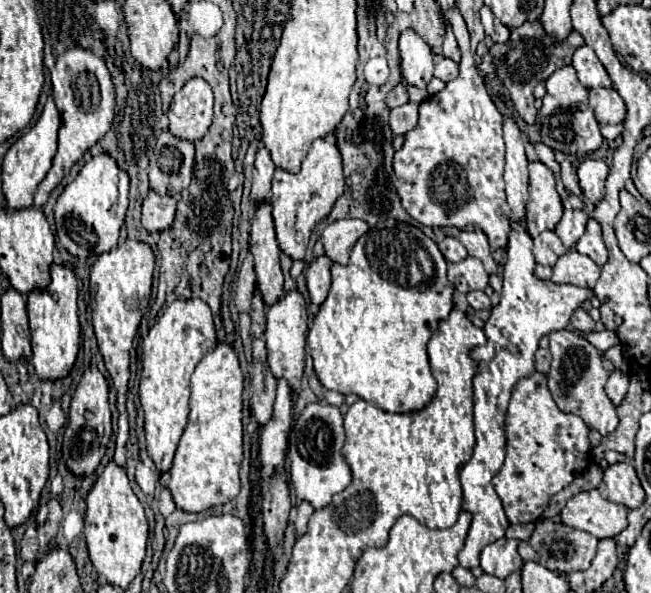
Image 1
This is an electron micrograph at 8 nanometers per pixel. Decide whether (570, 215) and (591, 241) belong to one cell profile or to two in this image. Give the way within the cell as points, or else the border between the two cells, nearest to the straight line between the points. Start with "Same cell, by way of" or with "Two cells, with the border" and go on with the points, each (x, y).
Two cells, with the border (574, 248), (579, 238), (585, 233), (590, 217)

